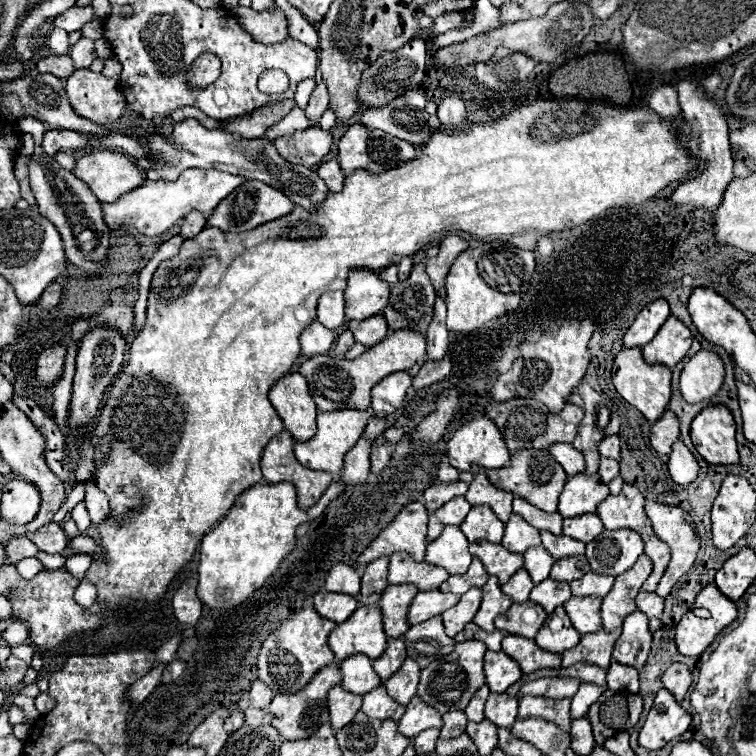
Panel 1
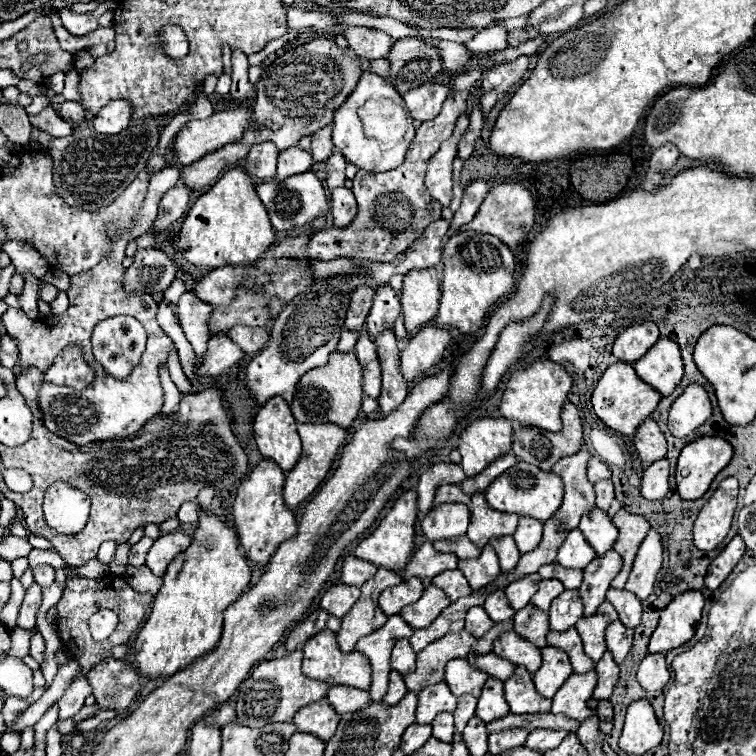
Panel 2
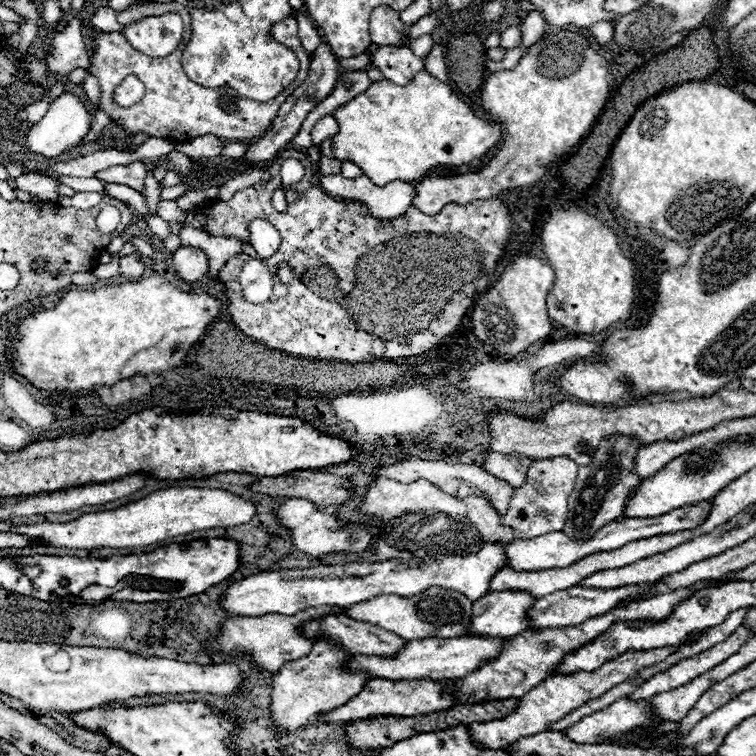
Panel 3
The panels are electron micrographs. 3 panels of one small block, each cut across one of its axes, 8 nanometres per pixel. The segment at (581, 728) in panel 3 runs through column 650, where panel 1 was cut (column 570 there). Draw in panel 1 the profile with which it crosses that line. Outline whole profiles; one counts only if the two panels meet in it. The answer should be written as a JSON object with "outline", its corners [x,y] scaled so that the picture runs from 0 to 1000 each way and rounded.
{"outline":[[[770,902],[767,905],[767,913],[757,921],[757,934],[754,934],[754,947],[757,952],[762,950],[772,950],[778,944],[778,937],[796,921],[802,910],[794,910],[788,905],[780,905],[780,902]]]}

